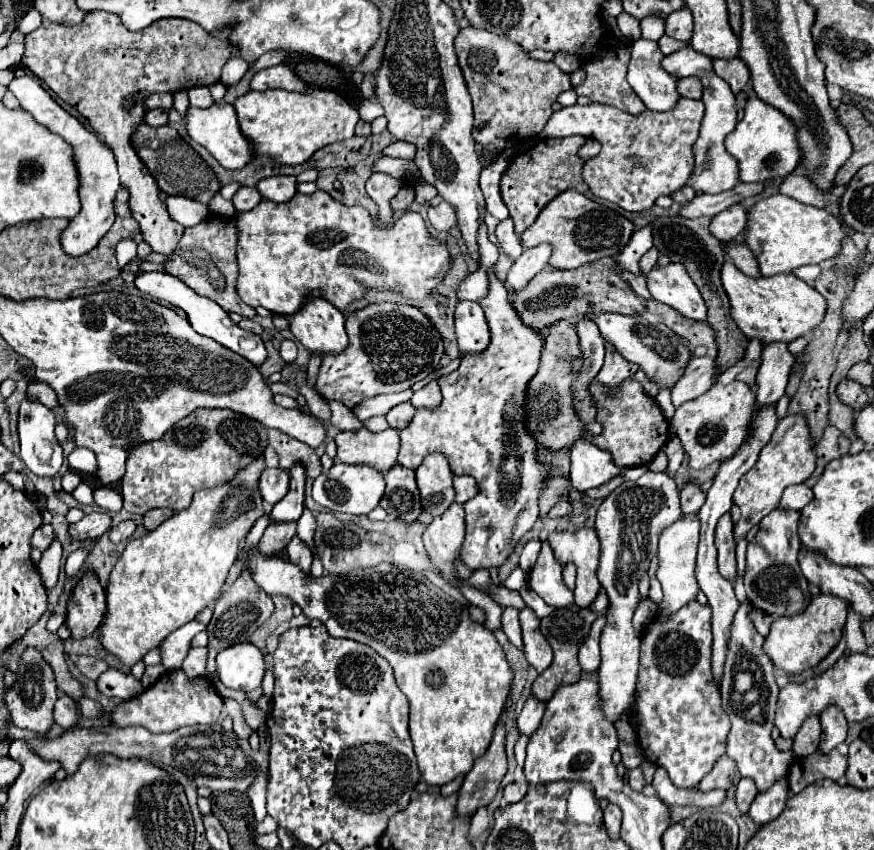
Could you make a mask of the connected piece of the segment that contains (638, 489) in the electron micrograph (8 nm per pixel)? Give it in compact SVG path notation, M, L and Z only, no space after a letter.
M648 470L646 474L642 474L638 480L628 480L622 482L614 492L610 492L598 512L596 512L596 534L600 540L600 564L596 570L596 576L602 584L602 588L608 594L608 612L606 612L606 626L602 630L602 638L600 638L600 652L602 652L602 664L598 668L598 684L600 684L600 698L602 698L602 708L604 714L610 722L620 720L622 712L630 706L632 698L634 698L634 688L636 688L636 680L638 680L638 656L640 656L640 642L642 642L642 634L634 630L632 626L632 616L634 610L640 604L640 594L638 594L638 580L648 572L650 560L656 556L656 548L658 548L658 538L662 534L664 528L668 528L672 522L676 522L682 516L680 510L680 500L678 500L678 486L676 482L664 474L664 472L652 472Z

